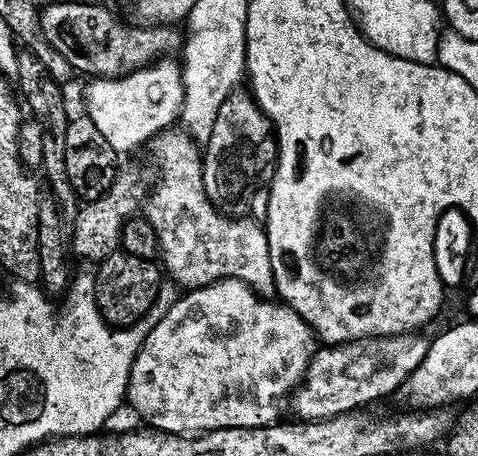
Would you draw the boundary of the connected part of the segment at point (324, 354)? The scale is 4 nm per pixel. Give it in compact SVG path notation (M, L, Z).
M395 333L391 337L364 337L362 341L349 341L346 345L330 345L318 348L313 354L313 361L305 372L303 384L292 394L293 409L302 421L322 421L328 417L338 417L341 413L351 413L362 407L369 407L372 401L385 397L388 393L396 394L407 375L423 363L429 350L430 338L412 333Z

